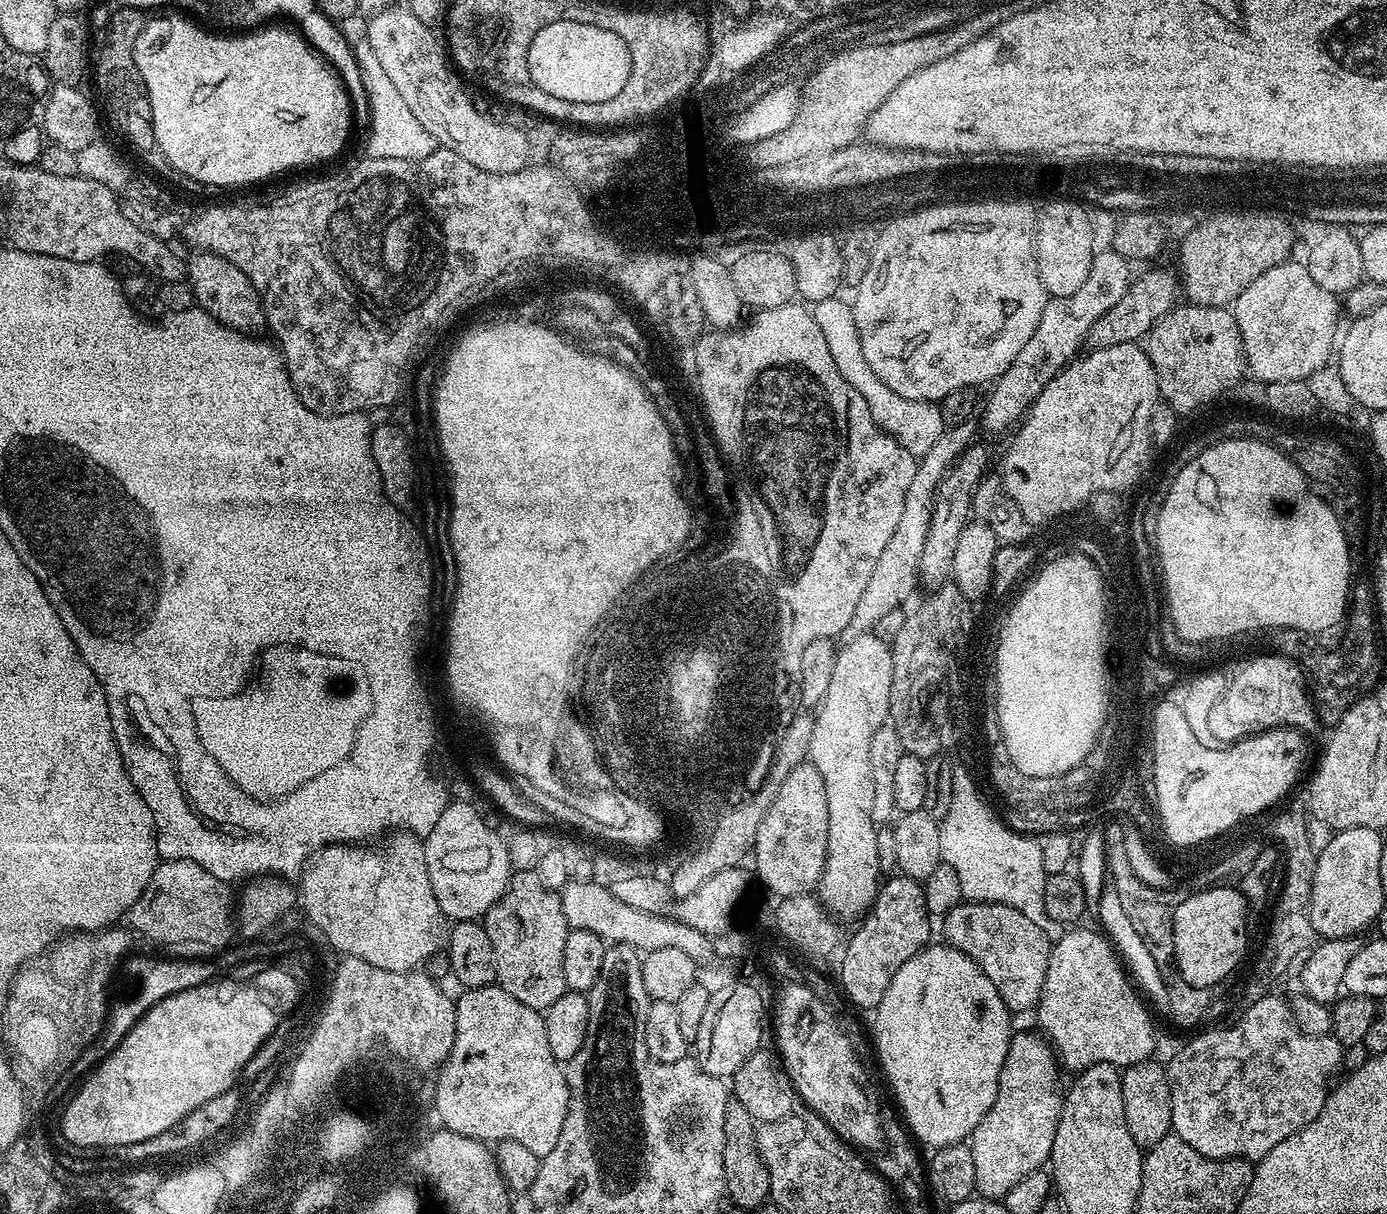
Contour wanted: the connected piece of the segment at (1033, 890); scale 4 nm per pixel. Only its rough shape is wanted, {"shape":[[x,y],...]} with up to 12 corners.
{"shape":[[956,771],[940,821],[964,900],[1041,904],[1048,878]]}

